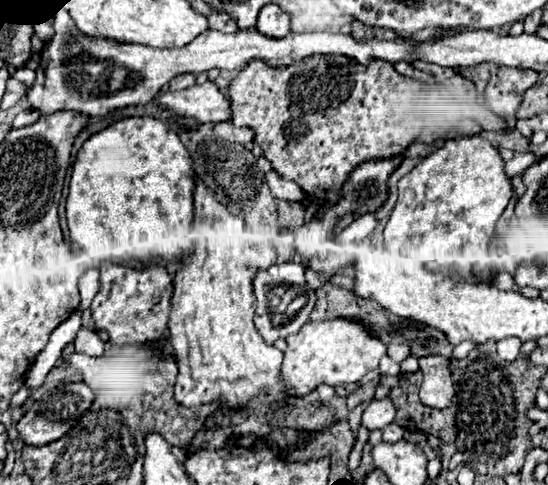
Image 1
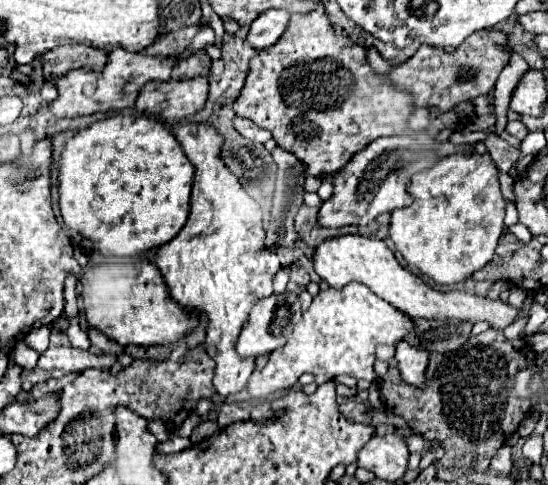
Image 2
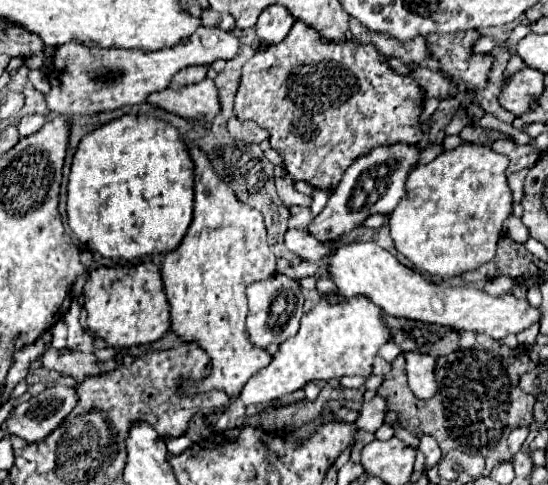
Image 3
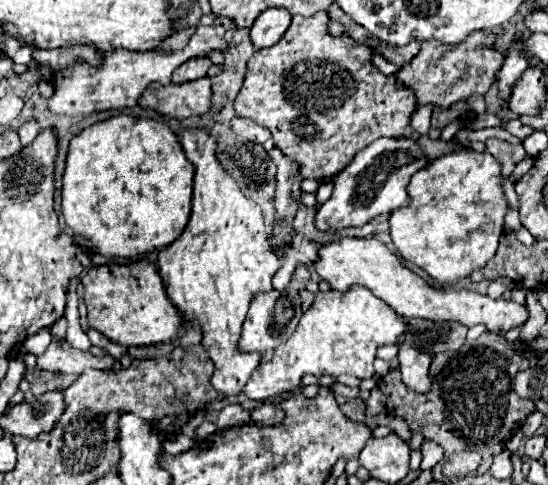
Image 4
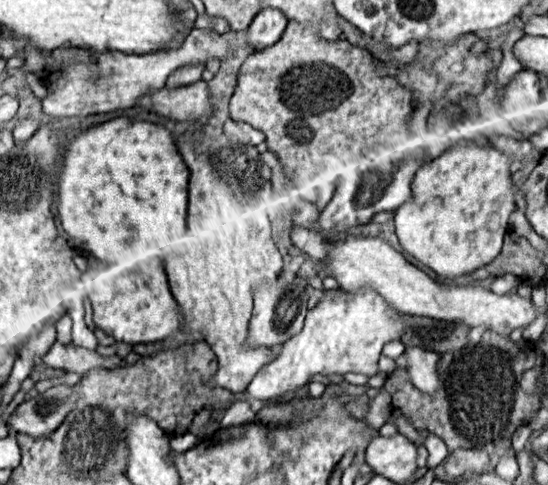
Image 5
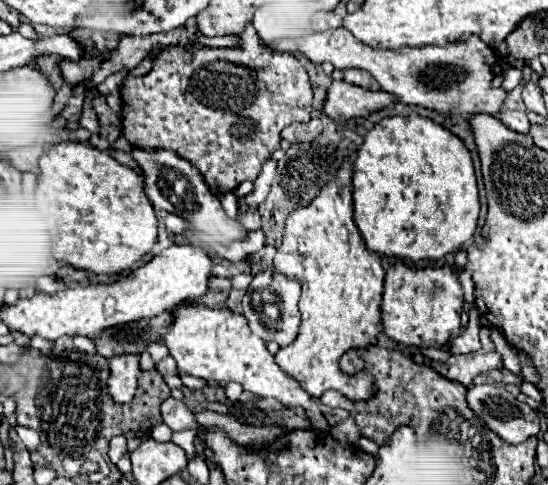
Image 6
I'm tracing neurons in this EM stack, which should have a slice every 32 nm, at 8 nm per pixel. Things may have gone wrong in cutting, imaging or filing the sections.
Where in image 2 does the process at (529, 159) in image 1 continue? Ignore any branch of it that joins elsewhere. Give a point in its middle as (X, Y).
(503, 155)

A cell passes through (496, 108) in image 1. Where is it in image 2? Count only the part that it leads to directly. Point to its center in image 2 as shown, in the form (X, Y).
(530, 98)

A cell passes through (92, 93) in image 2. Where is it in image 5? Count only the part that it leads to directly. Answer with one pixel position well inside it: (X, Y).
(115, 82)

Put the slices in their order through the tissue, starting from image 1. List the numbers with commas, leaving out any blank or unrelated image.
1, 6, 3, 5, 4, 2

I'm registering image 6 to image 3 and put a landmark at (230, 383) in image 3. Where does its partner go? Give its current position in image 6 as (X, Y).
(317, 383)

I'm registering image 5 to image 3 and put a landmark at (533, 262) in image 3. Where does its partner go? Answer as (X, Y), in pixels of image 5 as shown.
(538, 259)

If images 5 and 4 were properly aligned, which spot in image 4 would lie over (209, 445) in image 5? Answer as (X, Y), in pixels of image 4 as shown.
(204, 448)

